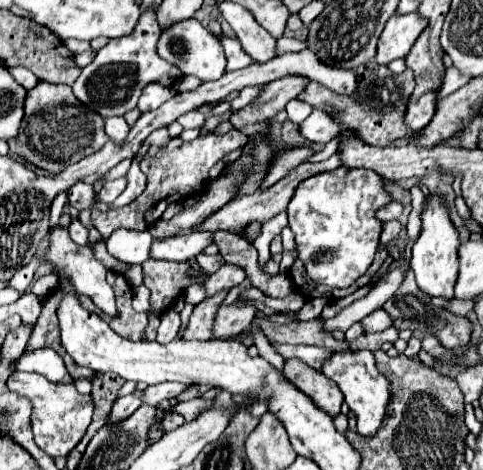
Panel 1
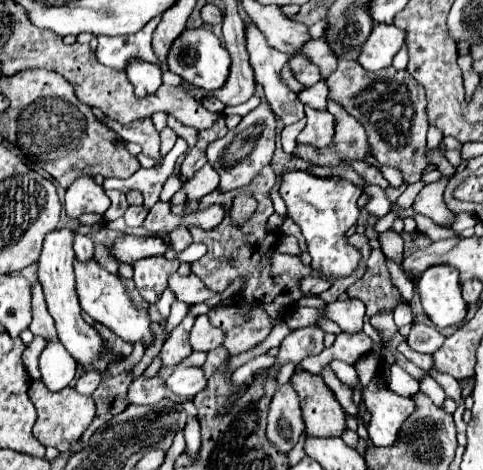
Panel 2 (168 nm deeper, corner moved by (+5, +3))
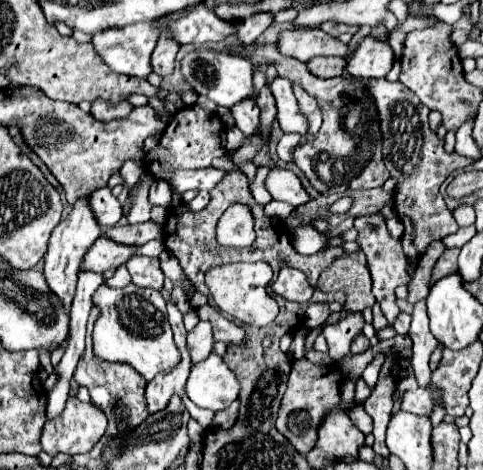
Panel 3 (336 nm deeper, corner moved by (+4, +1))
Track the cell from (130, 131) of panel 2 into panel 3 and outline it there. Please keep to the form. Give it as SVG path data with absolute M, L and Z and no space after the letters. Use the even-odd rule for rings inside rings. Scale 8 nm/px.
M94 102L90 114L100 122L108 122L114 118L128 116L130 110L132 110L132 106L128 102L118 102L118 106L110 106L110 102Z

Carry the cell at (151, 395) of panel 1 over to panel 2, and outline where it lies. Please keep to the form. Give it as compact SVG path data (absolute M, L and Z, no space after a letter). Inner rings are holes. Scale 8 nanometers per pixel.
M177 368L169 380L165 380L165 388L169 388L177 396L195 396L205 388L207 380L201 372L201 368Z

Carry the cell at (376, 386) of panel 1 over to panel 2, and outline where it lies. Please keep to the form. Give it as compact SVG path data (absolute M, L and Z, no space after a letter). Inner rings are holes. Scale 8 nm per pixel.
M375 374L367 386L357 384L351 390L361 392L365 408L371 414L369 428L367 428L369 440L375 446L389 446L397 440L397 432L403 420L413 412L415 404L409 398L395 394L387 384L385 388L381 388L377 384L377 376L379 374Z

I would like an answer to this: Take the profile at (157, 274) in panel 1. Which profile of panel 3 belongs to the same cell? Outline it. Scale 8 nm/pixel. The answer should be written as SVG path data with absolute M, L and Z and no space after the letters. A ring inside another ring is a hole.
M134 256L130 258L130 262L126 262L130 274L132 274L132 282L140 288L154 288L154 290L162 290L164 284L164 274L160 270L160 262L158 258L146 258L146 256Z

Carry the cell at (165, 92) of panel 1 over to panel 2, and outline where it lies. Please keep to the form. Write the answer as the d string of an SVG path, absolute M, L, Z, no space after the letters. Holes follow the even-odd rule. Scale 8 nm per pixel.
M131 60L127 68L127 78L131 80L137 98L145 98L157 92L157 88L163 84L161 70L155 64L147 64L143 60Z

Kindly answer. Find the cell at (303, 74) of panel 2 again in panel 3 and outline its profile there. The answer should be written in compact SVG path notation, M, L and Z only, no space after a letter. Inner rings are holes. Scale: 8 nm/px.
M312 58L308 62L308 70L318 76L318 78L334 78L344 74L344 64L346 60L342 58Z

